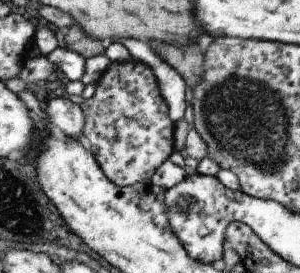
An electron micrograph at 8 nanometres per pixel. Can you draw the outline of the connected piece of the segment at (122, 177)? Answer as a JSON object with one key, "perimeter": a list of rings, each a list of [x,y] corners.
{"perimeter":[[[131,59],[121,64],[112,62],[95,85],[93,96],[82,99],[79,105],[85,117],[82,135],[89,140],[95,160],[105,176],[119,187],[150,181],[157,168],[175,151],[173,146],[175,122],[168,115],[168,104],[158,89],[159,85],[153,69],[145,63]]]}

